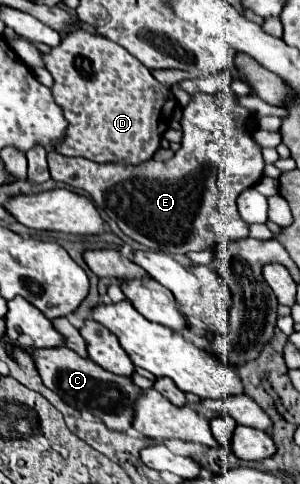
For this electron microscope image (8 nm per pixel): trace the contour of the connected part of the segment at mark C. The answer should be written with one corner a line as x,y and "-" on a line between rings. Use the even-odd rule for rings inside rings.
54,347
54,349
36,349
32,353
38,373
44,381
44,385
52,391
56,391
68,405
90,411
94,417
98,417
108,429
112,431
128,431
134,421
134,407
140,399
142,389
132,383
130,377
114,375
100,365
96,365
92,359
84,359
78,353
74,353
68,347

